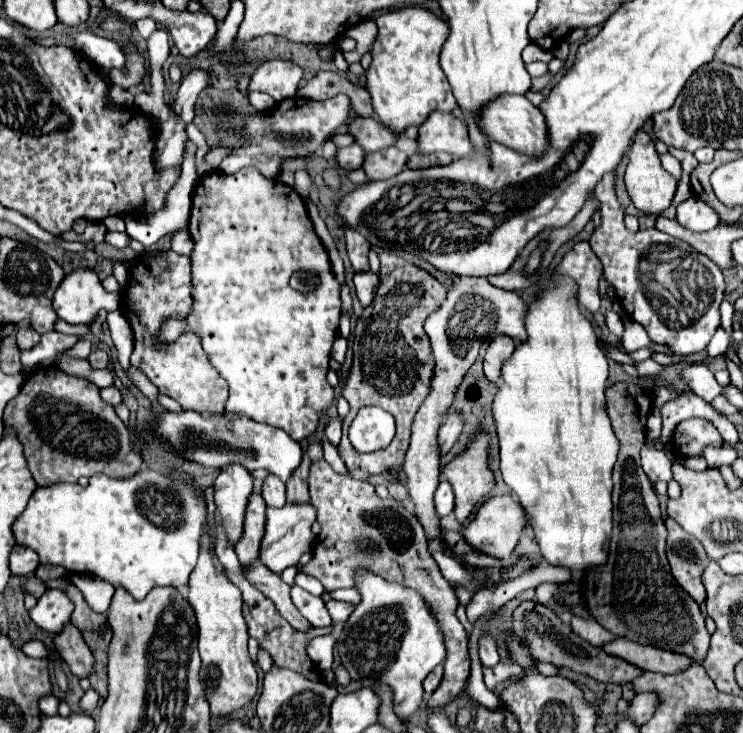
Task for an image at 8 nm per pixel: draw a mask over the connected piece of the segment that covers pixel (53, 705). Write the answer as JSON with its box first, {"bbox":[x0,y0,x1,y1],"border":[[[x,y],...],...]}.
{"bbox":[39,696,59,716],"border":[[[45,696],[39,704],[41,704],[39,708],[41,708],[43,714],[55,716],[55,714],[57,714],[57,708],[59,708],[59,698],[55,698],[55,696]]]}

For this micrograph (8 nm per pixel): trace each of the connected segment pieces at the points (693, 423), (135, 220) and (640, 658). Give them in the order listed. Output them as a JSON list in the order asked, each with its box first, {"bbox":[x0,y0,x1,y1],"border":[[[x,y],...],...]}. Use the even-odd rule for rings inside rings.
[{"bbox":[671,418,723,458],"border":[[[691,418],[679,422],[671,436],[671,446],[683,458],[703,456],[703,450],[707,446],[719,448],[721,444],[723,438],[719,436],[719,430],[705,418]]]},{"bbox":[125,140,197,246],"border":[[[187,140],[187,156],[183,160],[183,172],[181,172],[181,180],[177,180],[175,188],[171,188],[169,198],[167,198],[167,208],[155,214],[131,214],[125,218],[127,224],[127,234],[135,240],[139,240],[143,246],[153,246],[161,236],[173,234],[173,230],[179,228],[187,228],[187,218],[189,218],[189,208],[191,208],[191,196],[193,196],[193,188],[197,184],[197,168],[195,168],[195,152],[197,146]]]},{"bbox":[603,638,691,674],"border":[[[617,638],[609,644],[605,644],[603,650],[607,654],[619,656],[619,658],[631,662],[633,666],[637,666],[641,670],[651,670],[651,672],[661,672],[661,674],[675,674],[675,672],[687,668],[687,664],[691,664],[691,658],[687,658],[687,656],[679,656],[675,652],[667,652],[667,650],[661,650],[655,646],[643,646],[643,644],[627,640],[627,638]]]}]

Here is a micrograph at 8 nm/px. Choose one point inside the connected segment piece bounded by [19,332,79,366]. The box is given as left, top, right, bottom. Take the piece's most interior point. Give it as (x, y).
(51, 344)

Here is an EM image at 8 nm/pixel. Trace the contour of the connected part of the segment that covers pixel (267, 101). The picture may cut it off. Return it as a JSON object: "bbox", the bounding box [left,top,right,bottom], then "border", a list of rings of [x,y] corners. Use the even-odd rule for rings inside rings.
{"bbox":[249,92,275,112],"border":[[[251,92],[251,94],[249,94],[249,104],[251,104],[257,112],[265,112],[265,110],[269,110],[269,108],[275,104],[275,100],[273,100],[269,94],[263,94],[263,92]]]}

